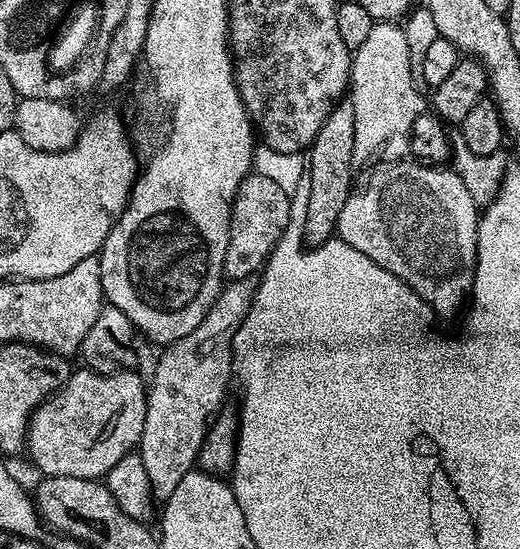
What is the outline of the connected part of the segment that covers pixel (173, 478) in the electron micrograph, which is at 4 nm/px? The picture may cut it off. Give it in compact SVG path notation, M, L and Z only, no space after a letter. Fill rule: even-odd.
M251 279L224 284L219 298L196 329L163 349L156 377L149 384L145 427L137 446L156 502L165 503L177 491L177 483L196 468L207 427L220 412L227 384L233 381L233 335L237 335L245 315L249 315L255 286Z

